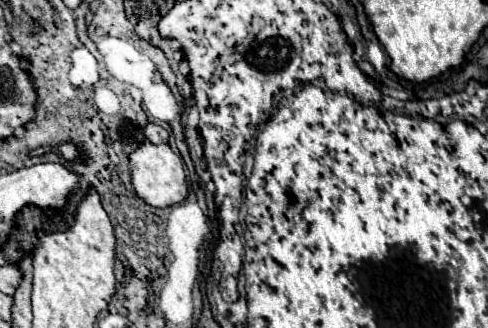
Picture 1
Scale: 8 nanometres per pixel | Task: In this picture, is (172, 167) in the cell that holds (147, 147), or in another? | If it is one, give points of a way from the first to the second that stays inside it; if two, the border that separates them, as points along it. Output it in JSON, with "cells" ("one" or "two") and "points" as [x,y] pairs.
{"cells":"one","points":[[159,163]]}

